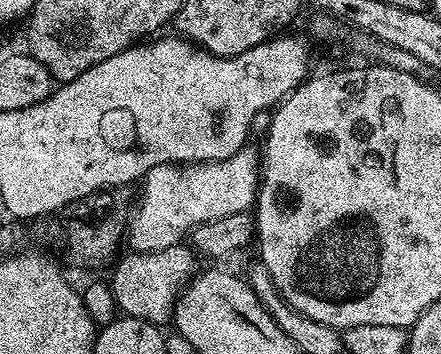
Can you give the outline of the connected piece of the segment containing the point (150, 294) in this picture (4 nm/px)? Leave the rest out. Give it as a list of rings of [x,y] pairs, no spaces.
[[[180,244],[173,248],[161,248],[161,252],[144,254],[127,252],[127,255],[125,254],[114,263],[115,275],[109,278],[116,307],[128,318],[156,324],[170,323],[175,301],[197,273],[197,267],[195,267],[197,255],[194,249],[190,245]]]

